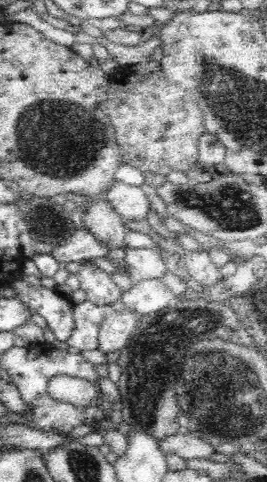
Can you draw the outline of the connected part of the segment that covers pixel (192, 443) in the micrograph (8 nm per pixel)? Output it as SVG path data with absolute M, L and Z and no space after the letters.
M181 433L164 438L164 440L160 439L160 449L167 455L177 454L186 460L190 460L190 458L210 460L214 454L217 454L210 440L206 441L206 439L202 440L194 435Z

